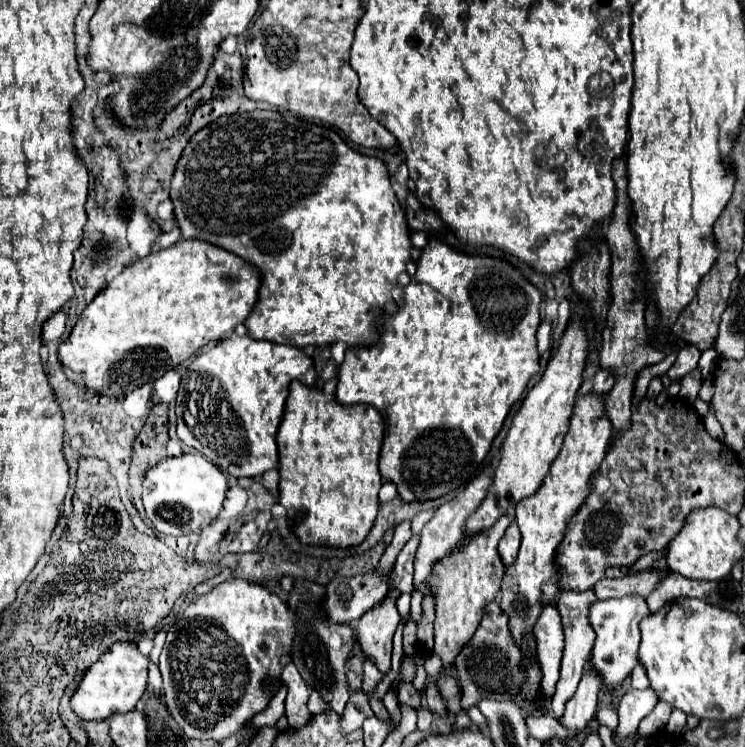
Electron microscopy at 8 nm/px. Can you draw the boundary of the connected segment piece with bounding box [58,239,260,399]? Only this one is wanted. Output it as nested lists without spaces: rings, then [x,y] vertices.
[[[180,239],[156,255],[148,255],[124,267],[122,273],[82,311],[72,333],[58,347],[58,359],[66,369],[84,375],[82,385],[86,389],[120,399],[146,383],[154,383],[166,371],[192,357],[206,343],[218,341],[224,333],[232,333],[234,327],[250,315],[258,287],[260,275],[256,275],[256,269],[250,263],[244,263],[244,259],[212,243]]]

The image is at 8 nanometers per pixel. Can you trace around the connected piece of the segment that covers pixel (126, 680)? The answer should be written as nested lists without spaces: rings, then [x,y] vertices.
[[[130,641],[114,643],[100,659],[84,673],[78,689],[70,699],[72,711],[86,721],[104,721],[116,713],[136,709],[148,681],[148,659]]]

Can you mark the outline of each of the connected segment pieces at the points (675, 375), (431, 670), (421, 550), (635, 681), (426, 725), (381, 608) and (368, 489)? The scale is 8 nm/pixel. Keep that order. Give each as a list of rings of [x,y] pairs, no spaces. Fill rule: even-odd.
[[[686,345],[684,349],[678,351],[676,361],[674,361],[674,365],[670,367],[670,371],[668,371],[668,377],[670,377],[672,381],[682,379],[684,375],[688,375],[690,371],[696,369],[698,359],[700,359],[700,349],[694,347],[694,345]]]
[[[432,653],[432,655],[428,655],[424,667],[426,667],[426,673],[428,673],[432,679],[436,679],[436,677],[440,675],[440,671],[442,671],[442,661],[440,661],[440,657],[438,657],[436,653]]]
[[[488,465],[476,479],[472,479],[472,483],[464,491],[460,491],[454,499],[450,499],[444,505],[440,505],[438,511],[436,511],[436,515],[424,525],[424,529],[422,529],[422,541],[420,541],[420,547],[418,547],[418,553],[416,553],[416,561],[414,561],[414,567],[416,567],[416,571],[414,571],[414,589],[418,589],[428,579],[432,563],[436,559],[444,557],[462,539],[466,519],[480,507],[480,503],[484,501],[484,497],[488,493],[488,487],[492,485],[492,475],[490,475],[492,469],[494,469],[494,465]]]
[[[636,665],[636,667],[632,669],[632,673],[630,673],[630,685],[632,685],[634,689],[648,689],[648,687],[650,687],[648,677],[644,675],[644,669],[642,669],[640,665]]]
[[[418,707],[416,711],[418,711],[418,729],[430,731],[430,725],[432,725],[432,719],[434,719],[432,711],[426,709],[426,707]]]
[[[392,589],[382,603],[372,607],[372,611],[364,613],[364,617],[358,621],[358,627],[356,627],[360,647],[382,673],[390,671],[392,637],[402,619],[396,609],[398,597],[400,597],[400,591]]]
[[[298,381],[290,383],[290,395],[286,401],[284,419],[280,423],[280,431],[276,437],[278,453],[280,453],[280,465],[278,465],[280,503],[288,509],[288,523],[294,529],[294,533],[300,537],[302,543],[316,543],[316,545],[324,543],[324,545],[332,545],[332,547],[348,547],[348,545],[358,545],[366,539],[370,527],[374,525],[376,513],[378,513],[378,489],[382,485],[382,475],[378,471],[378,457],[380,457],[380,447],[382,447],[382,435],[384,435],[384,419],[376,407],[372,407],[372,405],[340,405],[334,395],[324,395],[320,387],[308,387]]]

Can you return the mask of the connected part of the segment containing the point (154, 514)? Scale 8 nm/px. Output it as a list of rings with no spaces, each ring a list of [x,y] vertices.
[[[184,453],[180,457],[166,457],[144,473],[142,503],[146,517],[158,533],[178,537],[212,523],[222,509],[226,491],[226,475],[214,463],[200,453]]]

